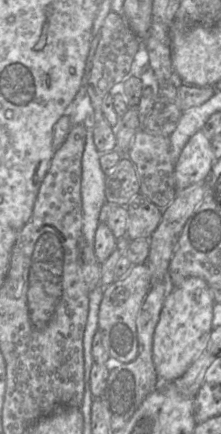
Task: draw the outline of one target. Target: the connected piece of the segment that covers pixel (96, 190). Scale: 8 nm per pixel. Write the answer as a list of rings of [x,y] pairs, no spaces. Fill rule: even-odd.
[[[87,131],[86,145],[81,163],[81,199],[83,209],[83,239],[93,247],[99,214],[107,202],[105,195],[106,173],[100,165],[99,151],[93,141],[92,131]]]

